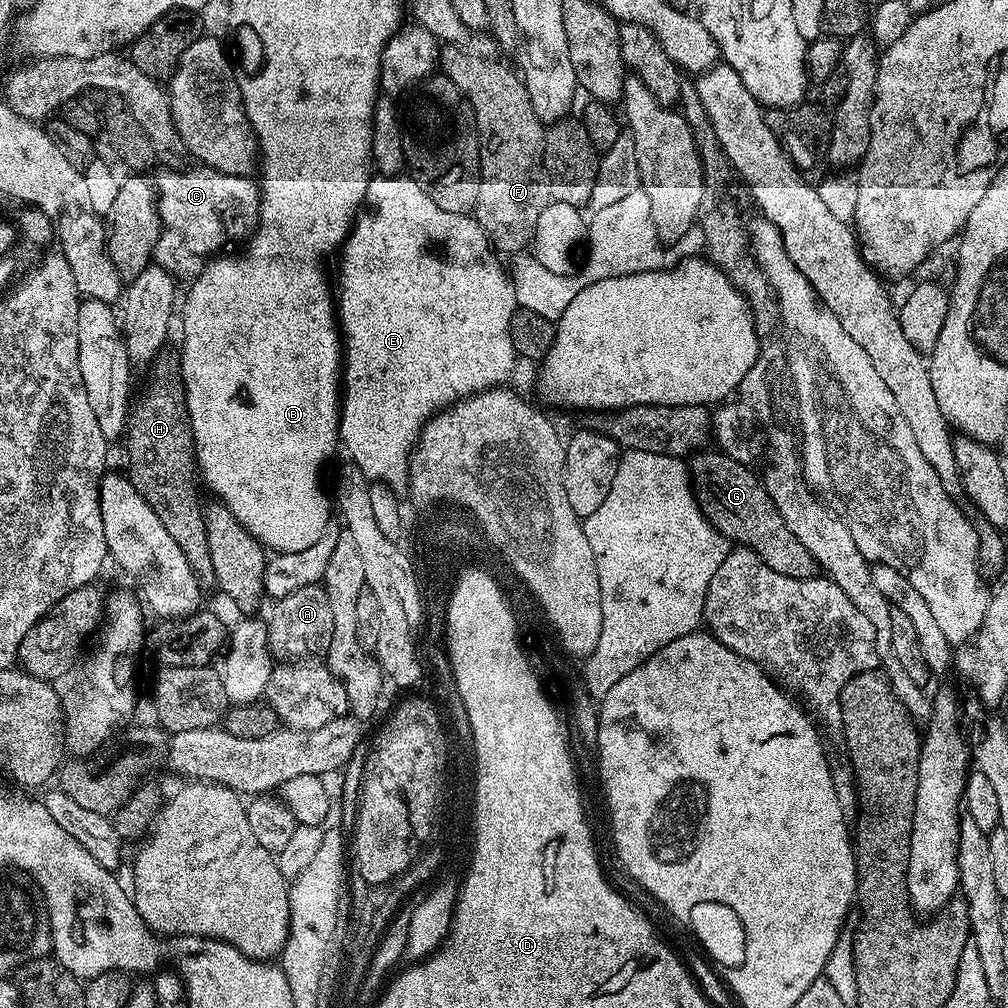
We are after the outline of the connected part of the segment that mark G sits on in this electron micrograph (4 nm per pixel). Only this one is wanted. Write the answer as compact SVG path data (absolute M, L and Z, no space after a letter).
M701 450L691 457L690 468L698 485L698 499L705 516L729 541L752 551L762 558L770 570L783 576L811 580L817 575L818 565L806 546L790 532L790 526L782 522L782 514L774 506L770 494L764 489L764 481L752 473L747 463L732 459L723 451Z

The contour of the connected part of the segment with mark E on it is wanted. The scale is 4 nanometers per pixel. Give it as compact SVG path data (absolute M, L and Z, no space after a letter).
M373 175L368 182L364 209L356 218L348 239L342 245L344 257L340 260L340 292L338 288L338 327L342 333L342 403L340 405L340 439L342 448L349 452L351 463L357 464L369 482L384 484L388 491L400 494L410 484L410 461L419 441L420 433L428 427L428 421L438 412L452 407L476 392L487 388L499 388L509 383L518 357L510 334L512 315L518 310L514 286L509 269L500 265L501 257L492 246L492 241L482 226L471 215L450 214L442 210L430 194L418 186L411 175Z

